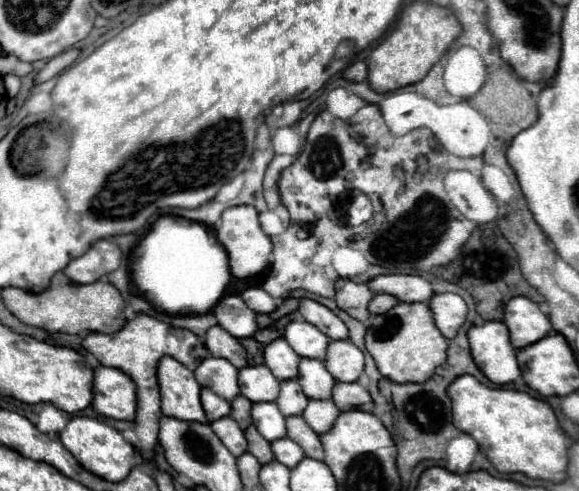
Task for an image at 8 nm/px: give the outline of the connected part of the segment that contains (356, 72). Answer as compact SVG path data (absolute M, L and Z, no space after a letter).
M363 60L351 64L345 72L343 72L343 78L347 82L363 82L367 78L367 64Z

